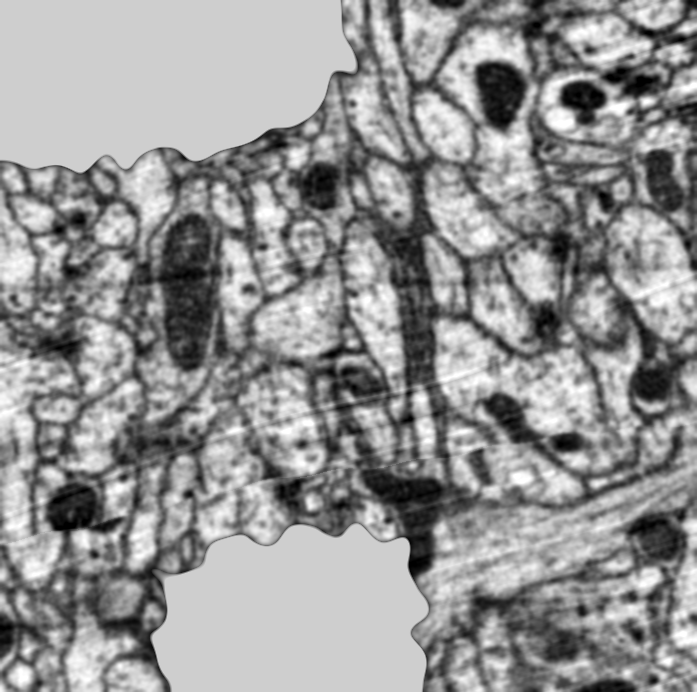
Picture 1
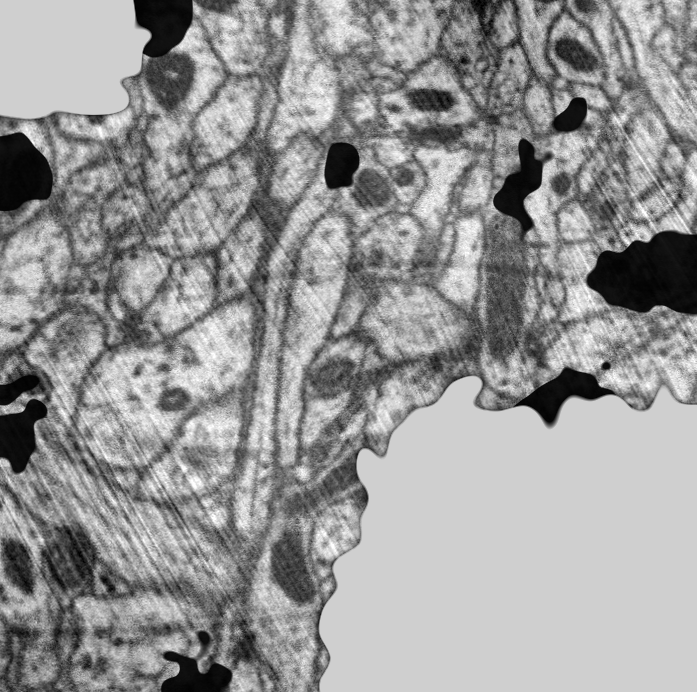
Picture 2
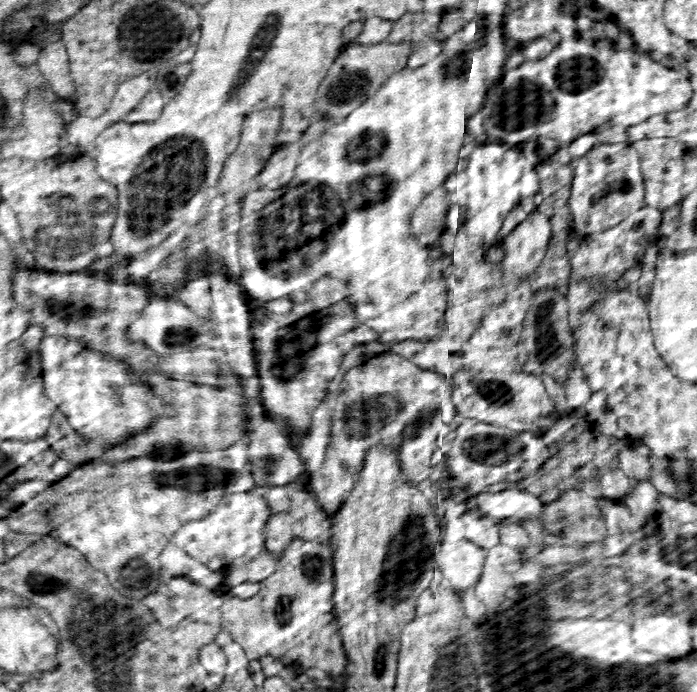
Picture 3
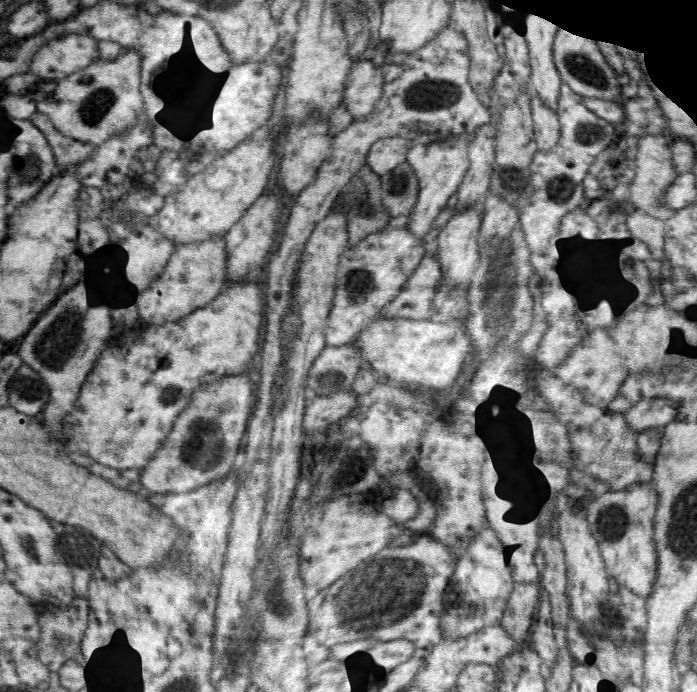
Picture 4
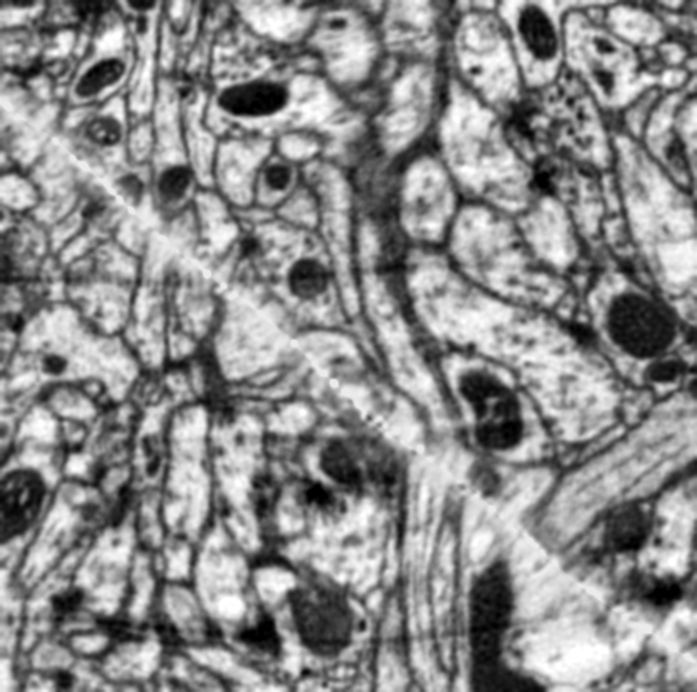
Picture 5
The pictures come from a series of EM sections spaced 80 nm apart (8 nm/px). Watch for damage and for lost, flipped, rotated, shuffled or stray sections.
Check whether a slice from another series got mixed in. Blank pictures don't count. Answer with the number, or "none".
3

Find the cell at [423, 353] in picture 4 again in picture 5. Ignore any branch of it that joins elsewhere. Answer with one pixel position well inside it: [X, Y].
[245, 345]

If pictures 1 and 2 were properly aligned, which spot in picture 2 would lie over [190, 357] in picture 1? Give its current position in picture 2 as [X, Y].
[499, 351]

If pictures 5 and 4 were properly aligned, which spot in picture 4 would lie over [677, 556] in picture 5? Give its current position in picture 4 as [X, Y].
[29, 572]

